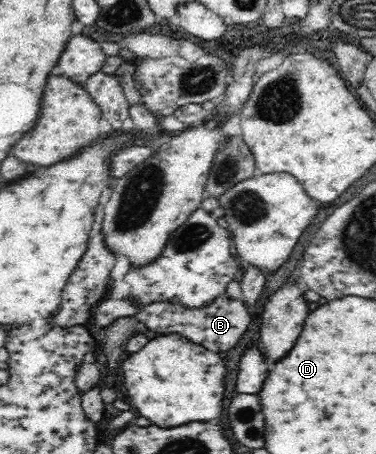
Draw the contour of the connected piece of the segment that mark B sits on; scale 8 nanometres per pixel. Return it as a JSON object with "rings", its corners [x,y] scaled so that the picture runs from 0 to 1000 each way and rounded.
{"rings":[[[601,650],[577,654],[561,670],[537,681],[489,678],[479,670],[452,665],[415,665],[372,678],[351,700],[383,709],[391,725],[420,738],[473,736],[500,749],[566,773],[604,773],[617,769],[665,716],[660,674],[641,661],[612,661]]]}

